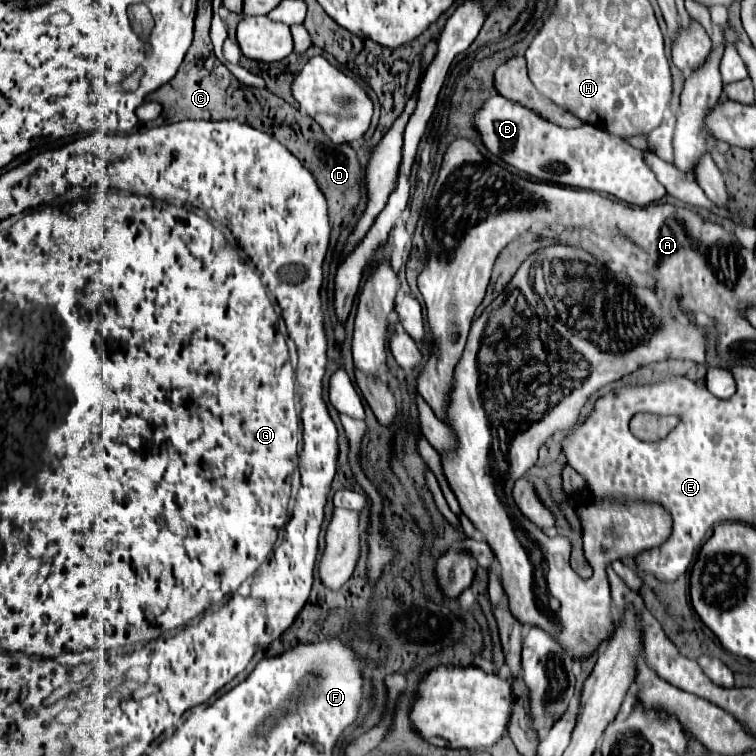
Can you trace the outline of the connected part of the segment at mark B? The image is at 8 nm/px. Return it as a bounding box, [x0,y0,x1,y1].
[473,95,667,205]

